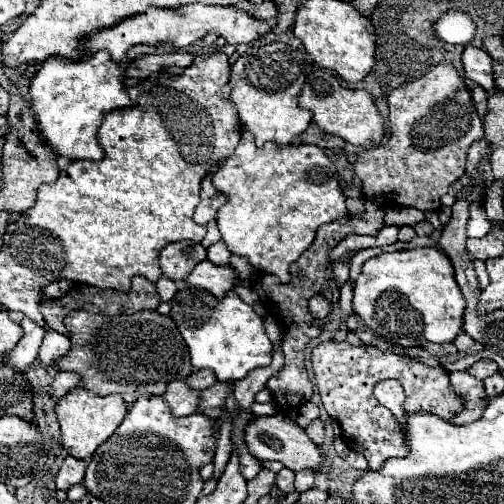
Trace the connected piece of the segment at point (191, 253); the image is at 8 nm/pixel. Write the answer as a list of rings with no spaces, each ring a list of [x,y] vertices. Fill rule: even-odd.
[[[172,242],[160,252],[160,270],[174,282],[184,280],[198,262],[206,260],[206,248],[194,242]]]

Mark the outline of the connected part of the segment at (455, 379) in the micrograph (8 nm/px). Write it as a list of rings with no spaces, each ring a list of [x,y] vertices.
[[[466,372],[450,374],[450,384],[452,384],[454,392],[462,398],[462,406],[464,406],[462,412],[452,418],[452,422],[466,424],[466,422],[472,422],[474,418],[478,418],[478,414],[482,414],[482,406],[486,404],[486,398],[488,398],[484,392],[484,384]]]

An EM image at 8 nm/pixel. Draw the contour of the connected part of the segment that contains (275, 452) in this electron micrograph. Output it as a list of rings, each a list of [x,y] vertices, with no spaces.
[[[276,414],[276,416],[258,416],[252,418],[246,424],[246,446],[250,450],[252,456],[256,456],[260,462],[266,460],[280,460],[286,468],[290,470],[304,470],[304,468],[312,468],[318,470],[322,464],[320,458],[320,448],[314,446],[310,442],[310,438],[306,436],[306,432],[288,416]]]

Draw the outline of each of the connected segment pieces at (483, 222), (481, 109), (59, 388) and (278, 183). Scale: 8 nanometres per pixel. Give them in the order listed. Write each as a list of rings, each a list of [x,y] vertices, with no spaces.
[[[474,202],[474,206],[470,206],[470,222],[466,228],[470,238],[482,238],[488,234],[490,220],[486,218],[486,212],[482,210],[482,202]]]
[[[476,86],[476,88],[472,88],[472,102],[474,102],[474,106],[476,106],[476,112],[480,114],[480,116],[484,116],[486,114],[486,100],[488,100],[488,92],[484,90],[484,88],[480,88],[480,86]]]
[[[60,372],[60,374],[54,376],[54,380],[50,384],[50,396],[60,400],[68,390],[76,388],[78,384],[80,384],[78,374],[74,374],[74,372]]]
[[[242,132],[242,140],[236,152],[228,160],[224,160],[224,166],[220,166],[218,172],[214,172],[212,184],[220,194],[226,196],[226,204],[218,208],[216,224],[230,254],[248,258],[254,270],[274,274],[280,278],[280,282],[290,282],[288,266],[298,260],[300,254],[312,244],[316,230],[326,222],[334,222],[346,216],[344,194],[340,192],[336,168],[330,158],[314,144],[284,148],[268,144],[258,148],[252,140],[252,134]]]

